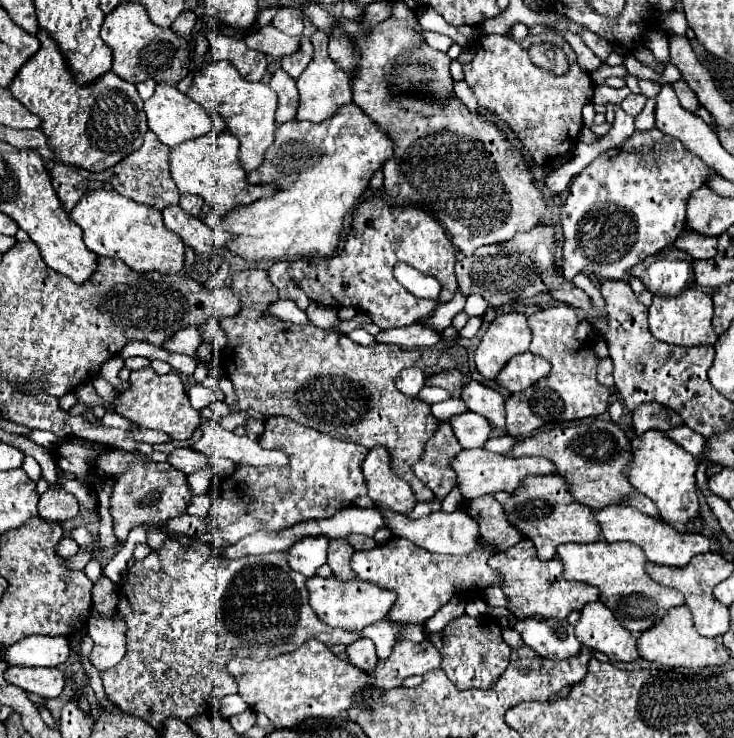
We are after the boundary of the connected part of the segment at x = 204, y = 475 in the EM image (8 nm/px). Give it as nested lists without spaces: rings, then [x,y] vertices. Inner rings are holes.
[[[203,468],[201,472],[193,472],[187,476],[189,490],[193,494],[205,494],[209,490],[209,468]]]

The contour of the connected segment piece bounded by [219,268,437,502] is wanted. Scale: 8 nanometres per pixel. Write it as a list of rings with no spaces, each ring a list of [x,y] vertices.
[[[249,268],[241,272],[233,272],[231,276],[231,290],[241,300],[241,310],[237,316],[221,318],[221,328],[227,336],[227,378],[233,382],[235,394],[237,394],[237,408],[247,410],[255,408],[265,418],[269,416],[285,416],[301,426],[315,428],[319,432],[325,432],[327,436],[349,440],[355,444],[361,444],[365,448],[383,446],[389,450],[389,464],[395,476],[403,478],[415,492],[415,498],[419,502],[431,502],[435,496],[425,484],[421,484],[415,474],[411,472],[411,466],[421,458],[425,442],[433,436],[437,430],[437,420],[431,416],[429,404],[403,396],[393,382],[393,376],[401,372],[407,364],[415,364],[421,356],[419,350],[403,350],[393,344],[375,344],[375,346],[361,346],[347,336],[337,336],[335,332],[321,330],[313,324],[309,326],[297,326],[291,322],[283,322],[277,316],[269,316],[267,308],[279,300],[277,288],[267,280],[265,270]]]

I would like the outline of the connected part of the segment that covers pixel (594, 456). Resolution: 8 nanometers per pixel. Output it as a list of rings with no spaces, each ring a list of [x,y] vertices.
[[[607,414],[573,426],[539,432],[533,438],[521,438],[505,456],[543,456],[551,460],[557,470],[555,474],[567,482],[571,496],[593,510],[601,510],[611,504],[625,504],[625,494],[633,490],[629,480],[623,476],[623,468],[631,464],[631,444]]]

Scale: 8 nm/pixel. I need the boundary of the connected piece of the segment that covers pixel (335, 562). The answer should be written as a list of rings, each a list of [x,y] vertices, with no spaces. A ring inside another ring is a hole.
[[[337,538],[337,540],[329,542],[327,564],[333,570],[333,578],[337,578],[337,580],[353,580],[355,578],[355,574],[349,566],[351,556],[353,556],[353,548],[349,546],[349,542],[345,538]]]

